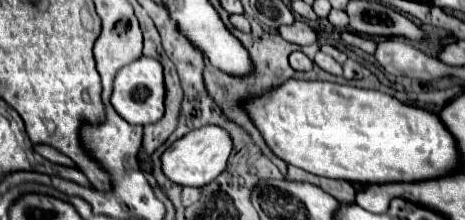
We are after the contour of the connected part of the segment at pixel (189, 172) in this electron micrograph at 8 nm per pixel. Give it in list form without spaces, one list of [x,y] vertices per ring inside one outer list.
[[[200,127],[182,139],[178,139],[170,149],[162,155],[162,169],[166,177],[170,177],[178,185],[192,185],[192,187],[204,187],[210,181],[214,181],[228,165],[228,157],[232,153],[232,137],[222,127]]]

